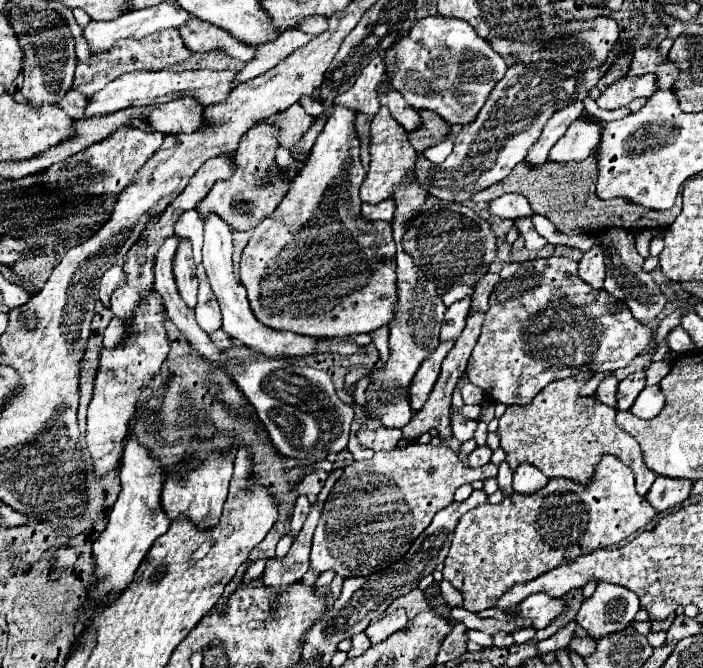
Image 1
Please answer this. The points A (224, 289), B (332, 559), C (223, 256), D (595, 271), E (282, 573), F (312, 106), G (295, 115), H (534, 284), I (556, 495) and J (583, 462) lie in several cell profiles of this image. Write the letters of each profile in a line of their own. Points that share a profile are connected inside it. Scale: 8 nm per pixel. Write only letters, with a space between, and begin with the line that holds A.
A C
B
D
E
F
G
H
I
J

